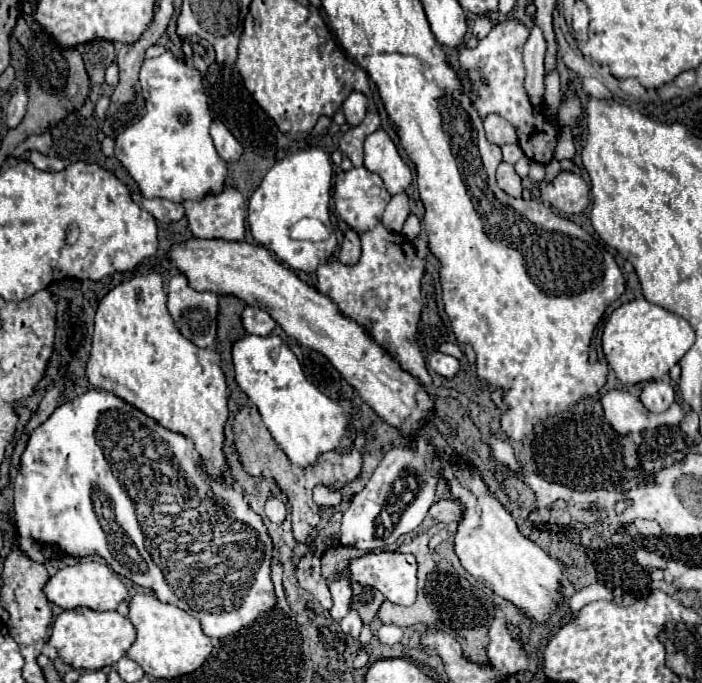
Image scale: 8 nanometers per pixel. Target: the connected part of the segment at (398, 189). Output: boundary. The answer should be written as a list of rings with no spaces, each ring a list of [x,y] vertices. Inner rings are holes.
[[[377,129],[365,139],[365,167],[379,173],[389,195],[403,193],[411,183],[411,169],[401,159],[397,145],[385,129]]]

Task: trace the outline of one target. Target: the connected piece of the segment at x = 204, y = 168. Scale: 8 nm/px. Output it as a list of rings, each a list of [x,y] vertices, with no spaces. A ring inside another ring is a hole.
[[[161,53],[155,59],[145,59],[141,67],[139,81],[143,85],[143,95],[147,101],[147,113],[141,121],[127,127],[123,133],[117,135],[115,145],[115,157],[123,163],[123,167],[129,171],[129,175],[137,181],[141,193],[145,197],[161,197],[175,203],[183,201],[195,201],[211,191],[221,191],[227,179],[227,163],[217,155],[209,125],[213,121],[207,95],[203,91],[201,73],[197,69],[189,69],[185,63],[177,61],[171,53]]]

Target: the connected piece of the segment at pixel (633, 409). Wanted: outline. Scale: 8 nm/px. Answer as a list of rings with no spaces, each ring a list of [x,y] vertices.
[[[611,389],[601,395],[601,405],[605,419],[621,435],[627,435],[629,431],[657,429],[661,425],[679,425],[683,419],[679,403],[673,403],[665,413],[655,414],[645,409],[643,403],[629,391]]]

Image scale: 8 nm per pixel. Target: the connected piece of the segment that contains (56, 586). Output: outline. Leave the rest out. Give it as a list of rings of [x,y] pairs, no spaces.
[[[81,561],[73,567],[67,565],[59,569],[53,577],[49,577],[49,581],[43,587],[43,593],[53,605],[59,605],[61,609],[89,607],[93,611],[115,611],[117,605],[129,597],[121,577],[115,571],[111,571],[105,563],[95,561]]]

